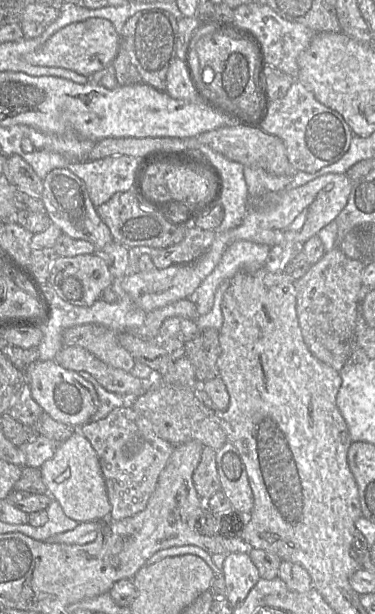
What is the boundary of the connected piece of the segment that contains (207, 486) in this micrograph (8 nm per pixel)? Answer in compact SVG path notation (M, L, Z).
M204 446L200 461L193 472L192 480L197 494L203 502L207 502L217 491L221 491L216 450Z

